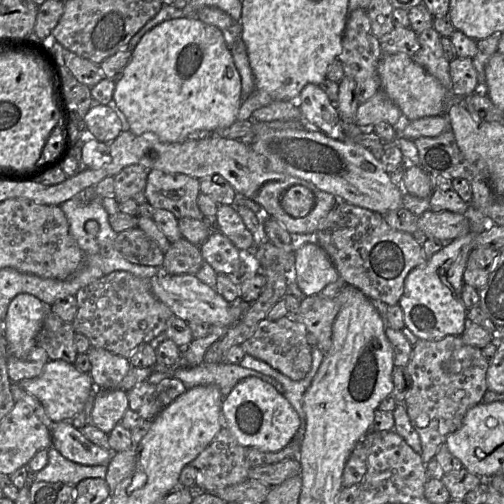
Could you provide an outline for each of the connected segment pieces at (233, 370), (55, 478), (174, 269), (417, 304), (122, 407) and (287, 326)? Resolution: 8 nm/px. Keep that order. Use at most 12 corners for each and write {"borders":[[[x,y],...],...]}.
{"borders":[[[239,364],[177,368],[187,390],[214,384],[224,398],[239,381],[257,377],[286,398],[277,380]],[[53,446],[47,465],[28,483],[76,485],[86,478],[105,479],[107,465],[82,465]],[[183,237],[171,243],[162,270],[196,275],[204,262],[199,247]],[[471,203],[470,232],[411,270],[398,304],[421,340],[460,336],[476,236],[495,223]],[[97,390],[92,424],[109,434],[129,408],[127,392]],[[261,320],[240,346],[294,381],[312,365],[305,328]]]}

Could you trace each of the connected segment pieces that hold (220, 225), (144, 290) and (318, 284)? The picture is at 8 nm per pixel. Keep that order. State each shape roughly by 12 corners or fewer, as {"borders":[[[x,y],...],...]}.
{"borders":[[[218,205],[215,225],[239,250],[254,245],[233,206]],[[105,275],[75,294],[73,328],[129,358],[173,312],[150,279]],[[316,242],[296,251],[296,283],[306,297],[340,277]]]}

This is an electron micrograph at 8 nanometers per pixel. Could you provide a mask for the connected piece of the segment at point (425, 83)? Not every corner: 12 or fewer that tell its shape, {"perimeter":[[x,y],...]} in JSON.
{"perimeter":[[404,53],[383,55],[381,90],[409,121],[460,98]]}

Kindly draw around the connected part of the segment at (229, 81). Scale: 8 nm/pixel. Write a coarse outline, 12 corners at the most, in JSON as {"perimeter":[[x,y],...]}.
{"perimeter":[[196,17],[146,32],[113,101],[135,135],[204,139],[241,78]]}

